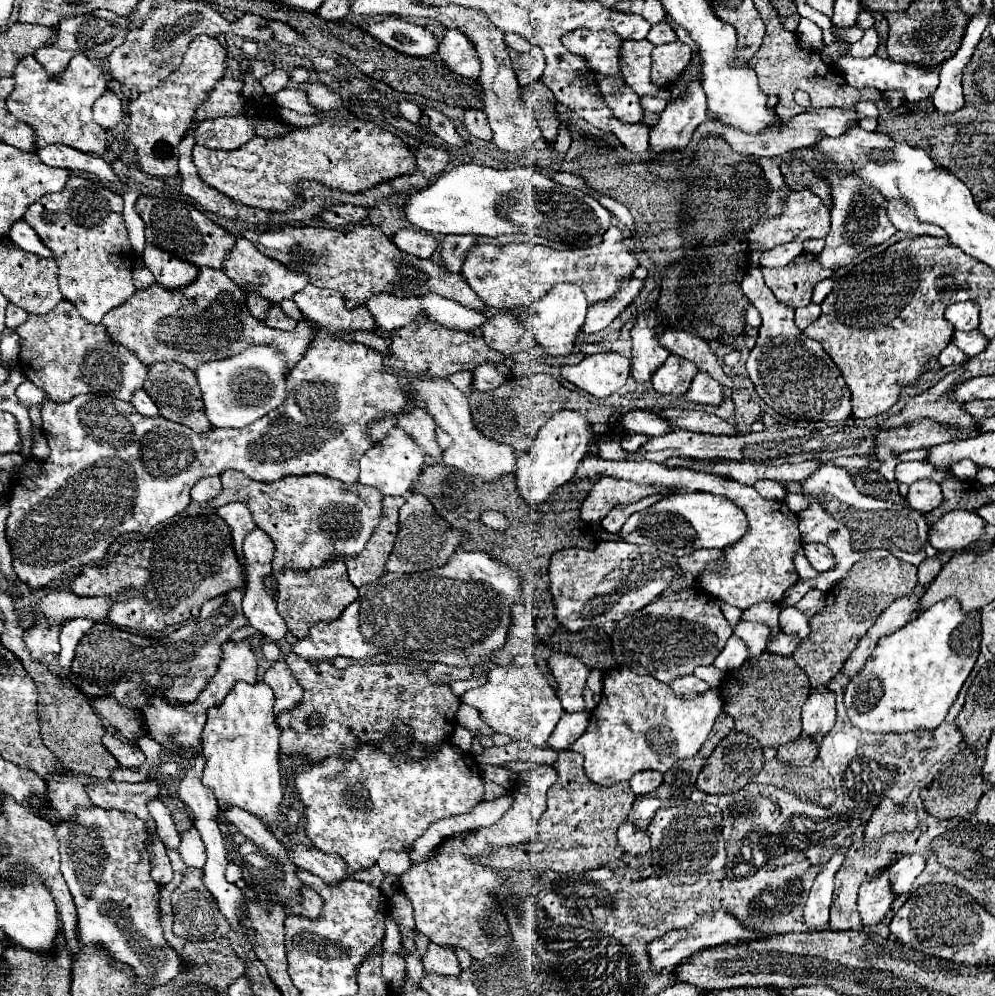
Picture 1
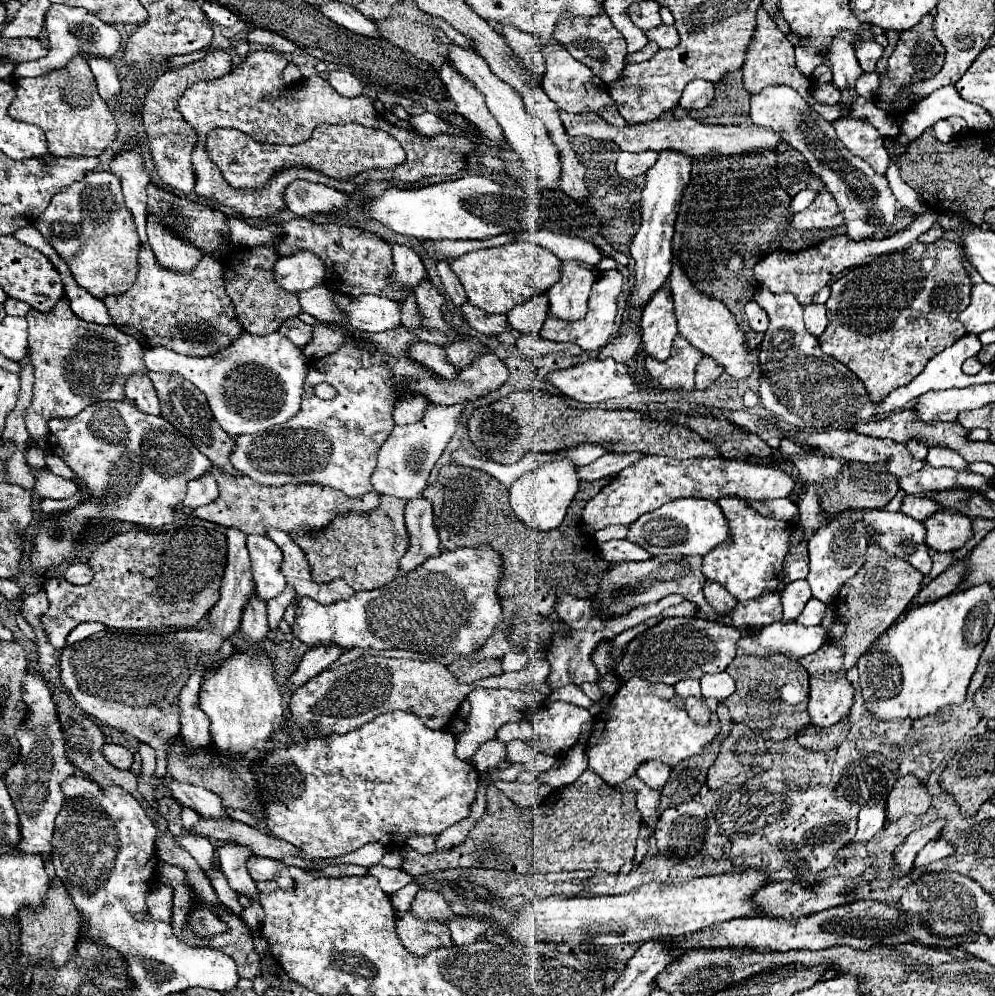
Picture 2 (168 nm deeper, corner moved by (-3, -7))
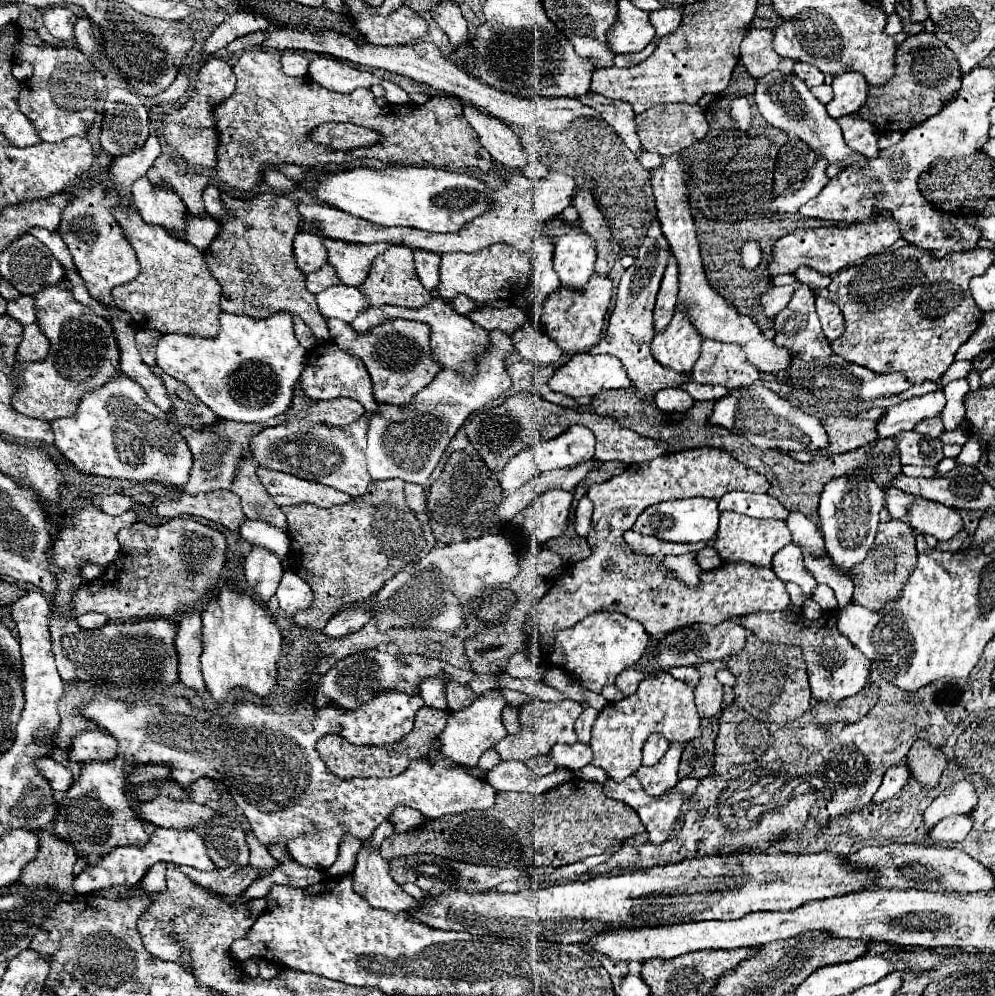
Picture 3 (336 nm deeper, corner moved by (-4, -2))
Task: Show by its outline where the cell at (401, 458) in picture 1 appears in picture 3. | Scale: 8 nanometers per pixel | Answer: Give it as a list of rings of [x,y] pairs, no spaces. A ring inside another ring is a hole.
[[[500,330],[492,331],[488,337],[490,349],[476,357],[476,373],[472,377],[464,377],[462,373],[452,369],[442,369],[428,387],[414,395],[408,405],[400,407],[378,403],[378,411],[368,423],[366,459],[372,479],[400,477],[408,483],[424,485],[468,415],[496,401],[508,391],[512,381],[506,361],[509,357],[515,359],[512,353],[517,351],[512,345],[512,339],[506,333],[500,333]]]

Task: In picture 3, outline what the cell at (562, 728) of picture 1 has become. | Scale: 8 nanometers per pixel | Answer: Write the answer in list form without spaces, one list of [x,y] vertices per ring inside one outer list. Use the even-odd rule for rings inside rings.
[[[488,749],[482,757],[480,757],[480,763],[478,763],[478,767],[480,769],[484,769],[484,771],[490,771],[494,765],[498,765],[500,763],[500,757],[498,757],[498,753],[496,753],[496,749]]]

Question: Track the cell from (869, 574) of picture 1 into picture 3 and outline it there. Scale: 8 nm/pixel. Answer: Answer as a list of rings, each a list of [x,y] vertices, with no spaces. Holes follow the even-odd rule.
[[[900,519],[880,523],[874,545],[866,555],[866,561],[862,561],[862,565],[856,565],[852,569],[852,575],[856,577],[858,583],[854,585],[854,603],[878,611],[880,607],[884,607],[886,601],[896,599],[898,593],[902,591],[904,581],[910,575],[910,569],[914,569],[914,563],[916,563],[916,541],[912,535],[912,527]]]

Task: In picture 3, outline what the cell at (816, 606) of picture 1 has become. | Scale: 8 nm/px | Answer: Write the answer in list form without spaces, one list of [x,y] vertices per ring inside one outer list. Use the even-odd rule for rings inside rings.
[[[806,599],[804,601],[804,605],[802,605],[802,613],[804,613],[804,617],[806,619],[818,619],[824,611],[822,611],[822,607],[818,607],[818,603],[814,601],[814,599]]]

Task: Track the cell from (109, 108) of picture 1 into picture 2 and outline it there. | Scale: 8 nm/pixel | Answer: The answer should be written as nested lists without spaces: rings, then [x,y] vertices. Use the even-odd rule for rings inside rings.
[[[87,58],[87,60],[89,60],[89,66],[93,70],[93,76],[97,80],[99,96],[103,98],[103,102],[111,104],[115,100],[115,96],[119,94],[119,88],[121,88],[117,66],[105,58]]]

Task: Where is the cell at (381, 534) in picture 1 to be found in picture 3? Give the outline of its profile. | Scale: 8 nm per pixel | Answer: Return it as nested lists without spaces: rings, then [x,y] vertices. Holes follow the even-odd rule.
[[[386,479],[386,481],[372,481],[370,489],[354,497],[344,505],[334,505],[328,509],[312,509],[314,505],[294,505],[282,509],[288,519],[290,531],[290,553],[288,553],[288,567],[300,575],[314,593],[314,605],[306,611],[298,611],[294,615],[294,623],[300,627],[324,629],[326,621],[334,617],[338,611],[346,609],[350,603],[358,603],[374,595],[382,589],[382,585],[402,571],[406,565],[418,561],[420,553],[424,551],[424,535],[422,525],[416,515],[406,505],[404,497],[404,481],[402,479]]]

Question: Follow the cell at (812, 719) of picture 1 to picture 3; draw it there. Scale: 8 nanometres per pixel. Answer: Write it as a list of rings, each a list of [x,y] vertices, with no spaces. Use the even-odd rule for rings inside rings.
[[[838,611],[822,613],[828,617],[820,617],[818,621],[802,621],[802,615],[798,615],[796,621],[788,621],[784,613],[750,613],[740,619],[740,623],[756,633],[758,639],[770,641],[770,643],[784,643],[784,645],[800,645],[806,661],[808,681],[812,689],[812,697],[824,703],[840,703],[846,697],[856,695],[860,689],[866,687],[870,665],[872,661],[850,641],[846,639],[836,623],[838,623]]]

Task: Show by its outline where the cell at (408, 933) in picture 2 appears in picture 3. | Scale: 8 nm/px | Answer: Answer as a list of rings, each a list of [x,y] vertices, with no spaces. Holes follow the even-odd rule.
[[[370,837],[362,841],[362,849],[358,851],[352,887],[372,907],[380,907],[396,915],[406,915],[406,909],[418,907],[418,901],[404,893],[404,889],[388,875],[388,861],[382,859],[378,847],[372,847]]]

